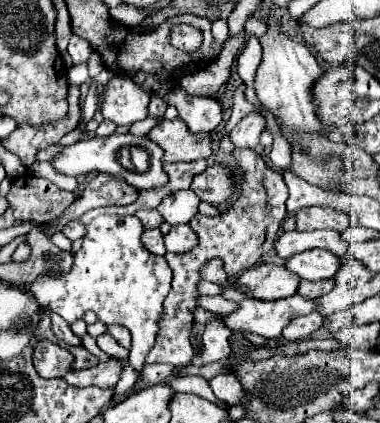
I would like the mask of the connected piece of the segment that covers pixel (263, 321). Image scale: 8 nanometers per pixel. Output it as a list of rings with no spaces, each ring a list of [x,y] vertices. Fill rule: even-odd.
[[[293,294],[289,298],[261,302],[257,298],[247,298],[239,304],[239,310],[225,318],[225,326],[235,330],[249,330],[265,338],[279,338],[281,330],[295,318],[303,314],[317,312],[317,300],[301,298]]]

